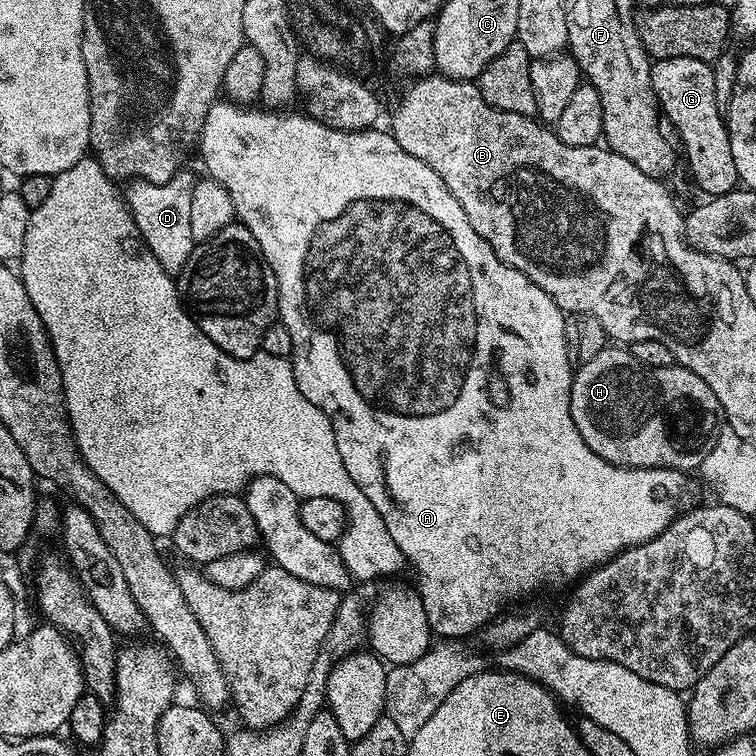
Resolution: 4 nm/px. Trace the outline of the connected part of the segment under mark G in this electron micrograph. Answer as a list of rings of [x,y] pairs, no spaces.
[[[666,58],[652,65],[652,89],[663,115],[676,127],[680,135],[682,156],[688,159],[688,168],[696,184],[711,198],[726,195],[737,187],[738,177],[734,154],[730,154],[730,138],[725,113],[720,112],[714,94],[712,64],[698,58]]]

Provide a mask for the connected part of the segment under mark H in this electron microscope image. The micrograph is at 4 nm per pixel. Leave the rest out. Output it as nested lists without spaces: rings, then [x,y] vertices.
[[[605,346],[590,362],[575,369],[568,405],[578,434],[582,434],[586,446],[590,446],[598,458],[619,468],[676,468],[683,473],[687,473],[688,468],[699,469],[706,454],[713,451],[710,437],[718,428],[716,416],[718,420],[721,415],[714,390],[710,390],[698,374],[679,366],[651,368],[640,364],[624,346]]]

